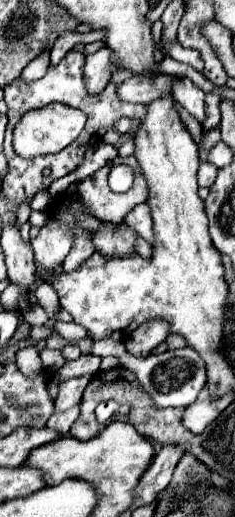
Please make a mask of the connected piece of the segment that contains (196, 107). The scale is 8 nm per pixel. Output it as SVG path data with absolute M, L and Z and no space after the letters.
M178 77L174 79L172 87L174 99L184 105L196 119L204 119L204 91L198 89L188 77Z

